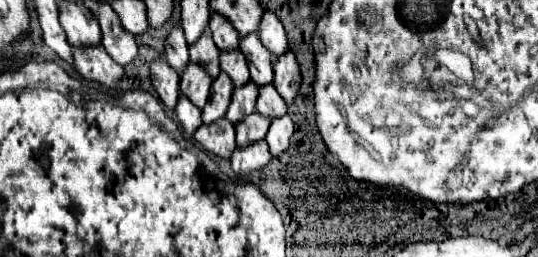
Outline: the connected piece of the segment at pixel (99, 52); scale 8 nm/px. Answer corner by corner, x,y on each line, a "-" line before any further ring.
73,46
73,54
75,54
75,68
85,80
99,82
107,88
115,88
115,84
125,74
123,66
115,64
115,60
111,60
111,56
107,56
105,48
101,46
95,46
95,48

